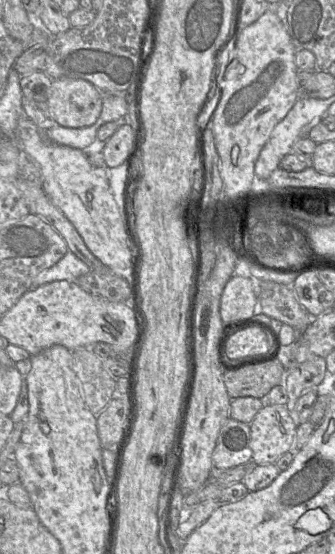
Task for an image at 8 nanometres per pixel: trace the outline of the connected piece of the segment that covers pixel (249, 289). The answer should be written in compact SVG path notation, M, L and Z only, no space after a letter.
M232 276L220 299L220 317L224 327L231 324L256 320L258 299L256 281L252 278Z

